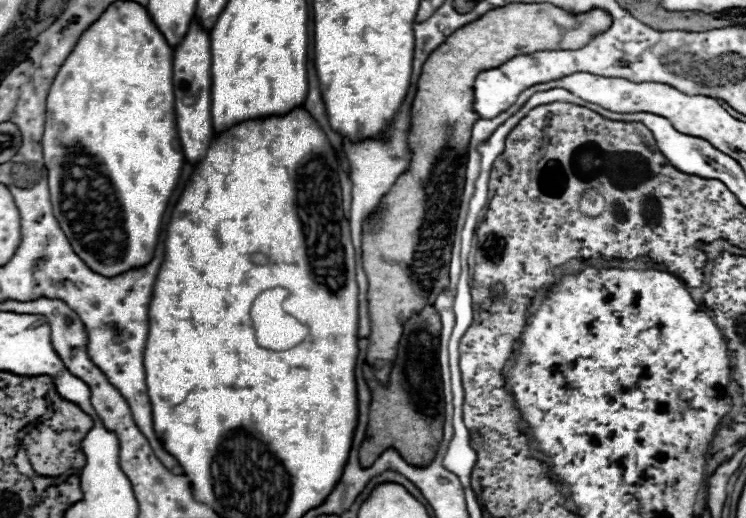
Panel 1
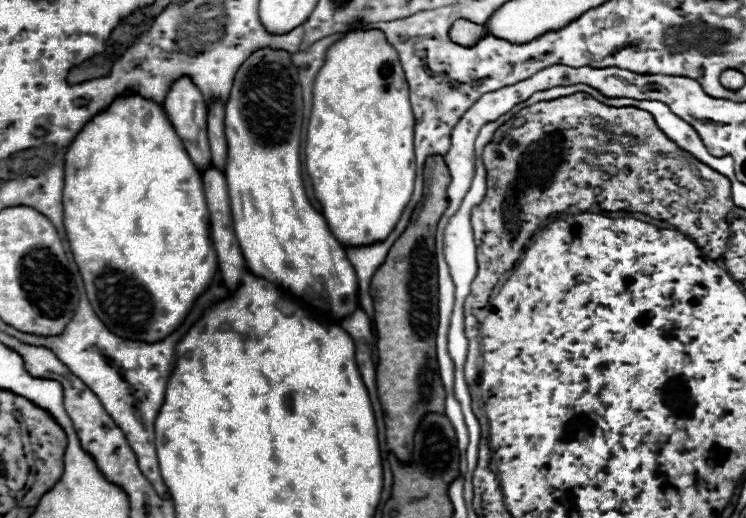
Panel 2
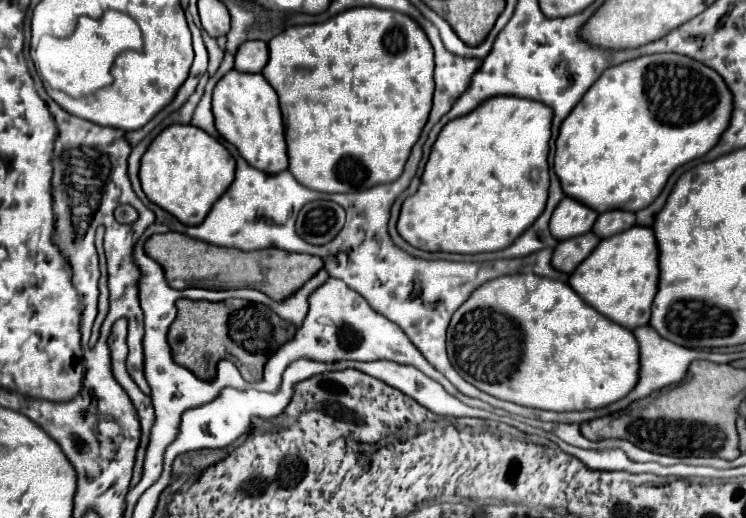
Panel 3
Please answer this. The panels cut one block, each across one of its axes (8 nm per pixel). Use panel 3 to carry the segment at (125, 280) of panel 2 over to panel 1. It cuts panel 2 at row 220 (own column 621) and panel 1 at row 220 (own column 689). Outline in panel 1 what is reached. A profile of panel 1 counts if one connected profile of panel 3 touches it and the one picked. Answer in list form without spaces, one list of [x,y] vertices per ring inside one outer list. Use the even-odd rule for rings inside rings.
[[[114,2],[108,6],[108,12],[100,16],[82,36],[80,42],[74,46],[70,58],[62,64],[58,70],[48,102],[46,102],[46,130],[42,138],[42,148],[44,148],[44,164],[48,170],[48,186],[50,186],[50,198],[54,206],[54,216],[64,230],[68,242],[72,244],[72,250],[84,260],[84,264],[106,278],[114,278],[116,274],[124,274],[132,268],[146,266],[156,252],[156,244],[160,238],[160,228],[162,228],[162,216],[166,212],[166,206],[170,202],[172,192],[176,190],[180,176],[182,176],[182,166],[184,166],[184,154],[182,146],[178,142],[178,130],[176,130],[176,114],[174,114],[174,86],[172,86],[172,48],[166,44],[164,36],[158,32],[156,24],[150,20],[148,10],[144,6],[138,6],[136,2]]]

